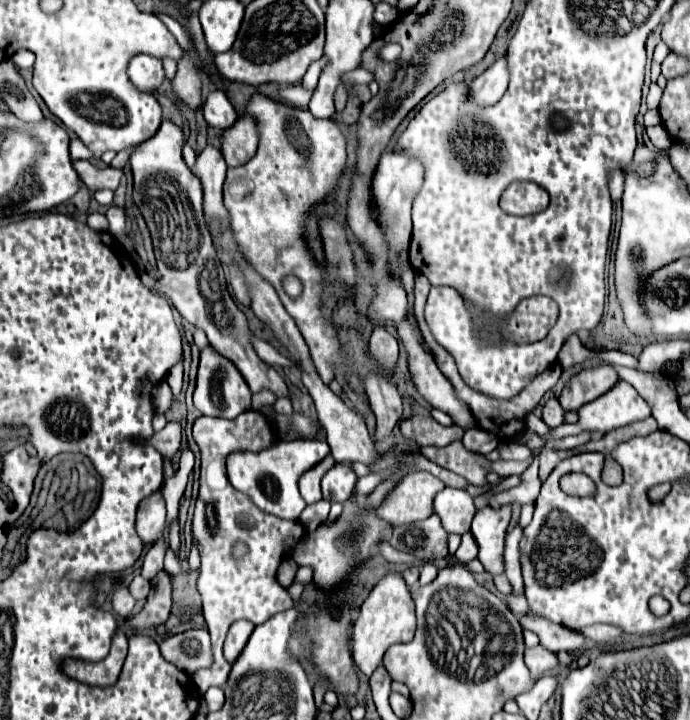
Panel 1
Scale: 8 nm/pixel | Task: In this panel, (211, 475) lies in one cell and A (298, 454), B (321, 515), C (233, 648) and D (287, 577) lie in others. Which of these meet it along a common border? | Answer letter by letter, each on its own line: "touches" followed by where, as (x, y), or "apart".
A: touches (245, 493)
B: touches (303, 525)
C: touches (226, 636)
D: touches (276, 576)

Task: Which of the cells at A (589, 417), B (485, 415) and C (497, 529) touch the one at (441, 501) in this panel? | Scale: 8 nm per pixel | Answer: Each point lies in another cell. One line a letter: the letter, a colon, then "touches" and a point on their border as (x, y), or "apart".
A: apart
B: apart
C: touches (471, 521)

